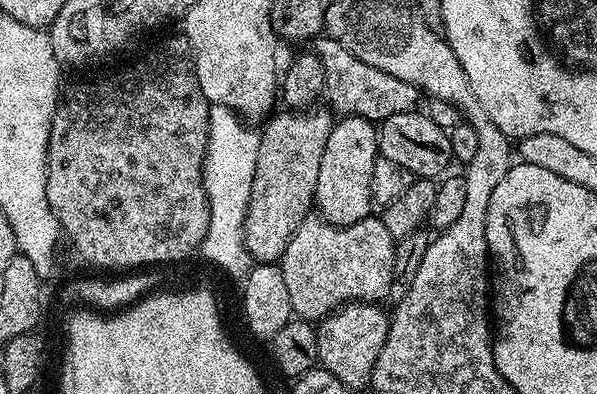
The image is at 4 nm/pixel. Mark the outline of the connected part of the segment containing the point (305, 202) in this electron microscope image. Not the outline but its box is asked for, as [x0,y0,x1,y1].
[244,108,334,262]

